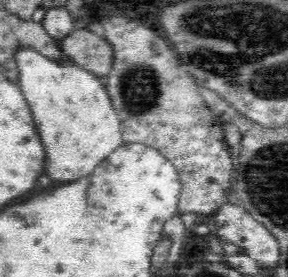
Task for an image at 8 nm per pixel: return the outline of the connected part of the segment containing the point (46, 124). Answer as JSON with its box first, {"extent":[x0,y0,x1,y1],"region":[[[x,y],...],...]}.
{"extent":[16,49,124,182],"region":[[[31,49],[18,51],[16,62],[22,77],[20,89],[30,103],[34,129],[44,147],[42,173],[46,177],[66,182],[84,177],[124,142],[121,121],[101,77],[67,60],[54,63]]]}

